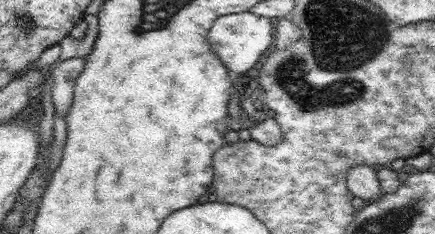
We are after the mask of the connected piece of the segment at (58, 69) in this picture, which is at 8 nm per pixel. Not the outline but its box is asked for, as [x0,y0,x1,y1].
[52,57,85,118]

